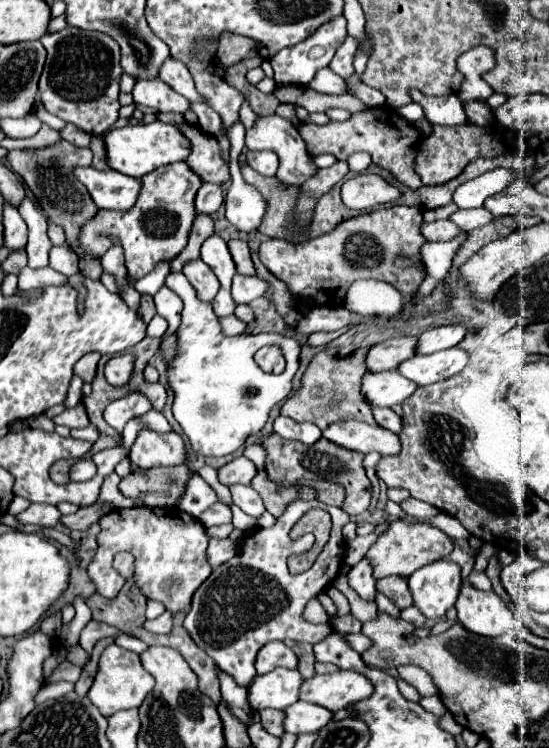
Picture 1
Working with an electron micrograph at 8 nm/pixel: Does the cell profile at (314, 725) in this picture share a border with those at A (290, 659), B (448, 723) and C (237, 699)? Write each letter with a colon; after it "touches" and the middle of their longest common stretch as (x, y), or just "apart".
A: apart
B: apart
C: apart

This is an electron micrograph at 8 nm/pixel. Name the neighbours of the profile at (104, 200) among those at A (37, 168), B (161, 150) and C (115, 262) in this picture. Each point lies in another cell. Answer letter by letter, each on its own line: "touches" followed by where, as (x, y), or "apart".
A: touches (85, 188)
B: touches (126, 174)
C: apart

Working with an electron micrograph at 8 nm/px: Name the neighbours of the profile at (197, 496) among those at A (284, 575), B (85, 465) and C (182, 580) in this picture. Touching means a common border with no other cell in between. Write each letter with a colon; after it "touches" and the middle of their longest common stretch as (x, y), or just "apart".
A: apart
B: apart
C: touches (188, 513)

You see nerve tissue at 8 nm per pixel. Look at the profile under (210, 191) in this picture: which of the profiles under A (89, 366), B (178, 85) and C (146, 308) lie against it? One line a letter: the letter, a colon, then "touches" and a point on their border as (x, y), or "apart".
A: apart
B: apart
C: apart

